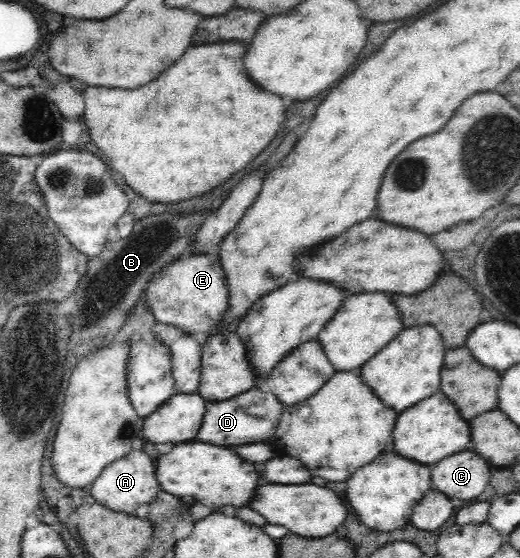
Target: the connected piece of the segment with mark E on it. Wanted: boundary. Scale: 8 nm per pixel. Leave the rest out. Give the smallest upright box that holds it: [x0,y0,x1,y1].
[144,253,229,340]

